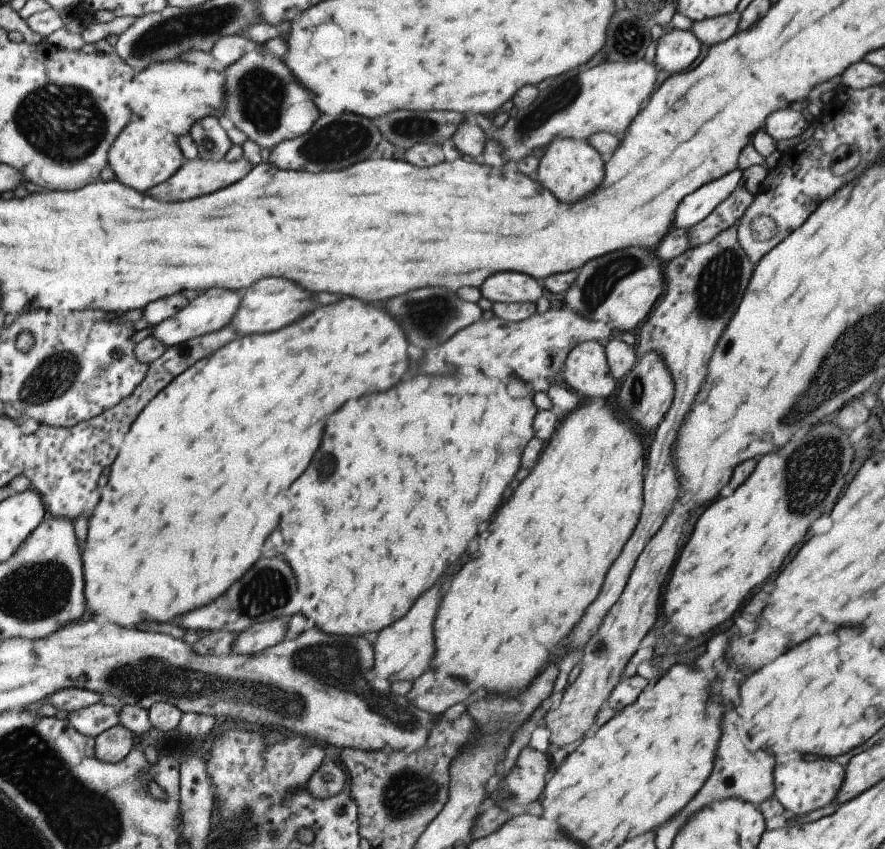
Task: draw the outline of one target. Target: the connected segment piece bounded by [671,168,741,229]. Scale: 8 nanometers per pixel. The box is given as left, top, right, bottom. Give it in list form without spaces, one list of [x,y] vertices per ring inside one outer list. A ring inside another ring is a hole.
[[[741,170],[728,172],[697,188],[693,194],[683,198],[675,210],[675,220],[671,228],[689,229],[706,217],[720,202],[723,202],[741,184]]]

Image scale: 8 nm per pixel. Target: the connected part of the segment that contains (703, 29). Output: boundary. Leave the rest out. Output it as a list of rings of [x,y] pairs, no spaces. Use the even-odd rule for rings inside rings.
[[[733,11],[724,15],[693,22],[689,30],[698,38],[700,43],[711,46],[711,44],[727,40],[737,30],[739,18],[739,11]]]

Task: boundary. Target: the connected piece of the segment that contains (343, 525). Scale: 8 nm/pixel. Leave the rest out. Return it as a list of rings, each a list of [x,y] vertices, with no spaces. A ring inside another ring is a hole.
[[[421,374],[405,382],[401,378],[385,392],[371,392],[345,402],[327,418],[317,458],[311,458],[309,468],[287,490],[289,508],[279,522],[281,536],[287,542],[283,558],[297,576],[303,596],[301,614],[323,632],[361,636],[379,632],[401,618],[421,590],[431,588],[447,566],[465,552],[469,540],[477,534],[477,526],[499,508],[503,490],[519,468],[521,448],[533,436],[531,418],[535,408],[531,396],[527,398],[527,410],[511,412],[513,418],[505,418],[513,422],[491,424],[489,412],[483,412],[483,396],[475,402],[475,394],[471,398],[461,394],[467,400],[467,404],[461,400],[463,408],[433,402],[435,398],[447,400],[453,392],[451,374]]]

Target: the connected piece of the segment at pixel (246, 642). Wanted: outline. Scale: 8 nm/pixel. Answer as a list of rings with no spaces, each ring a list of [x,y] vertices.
[[[271,619],[238,633],[229,653],[258,653],[283,641],[287,624]]]

